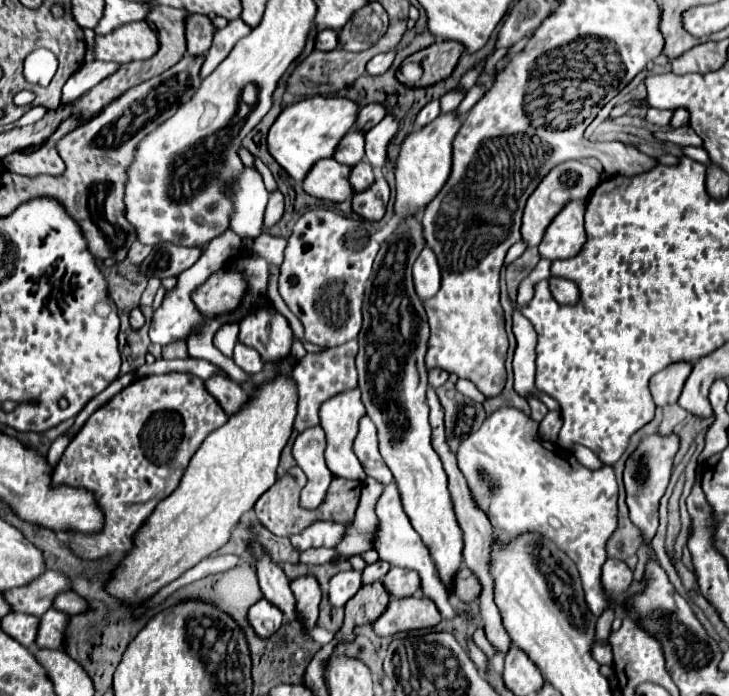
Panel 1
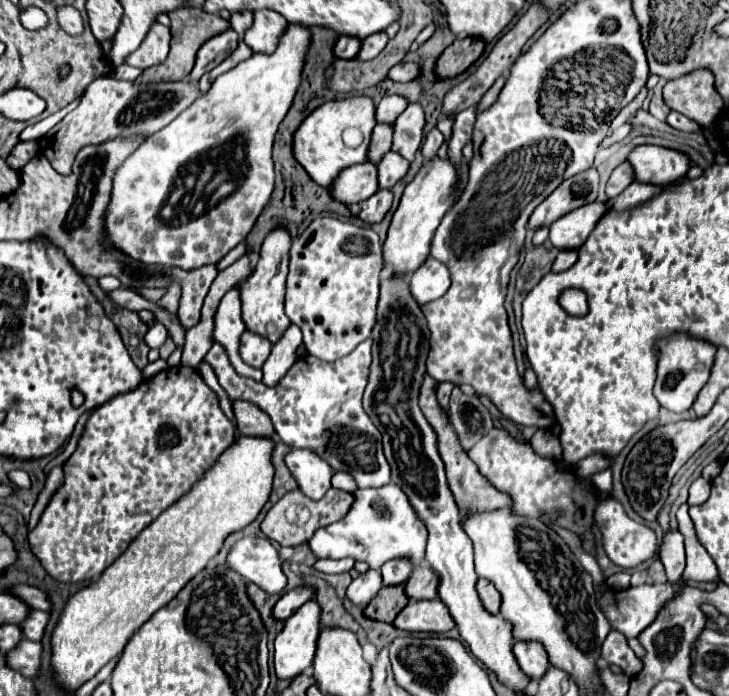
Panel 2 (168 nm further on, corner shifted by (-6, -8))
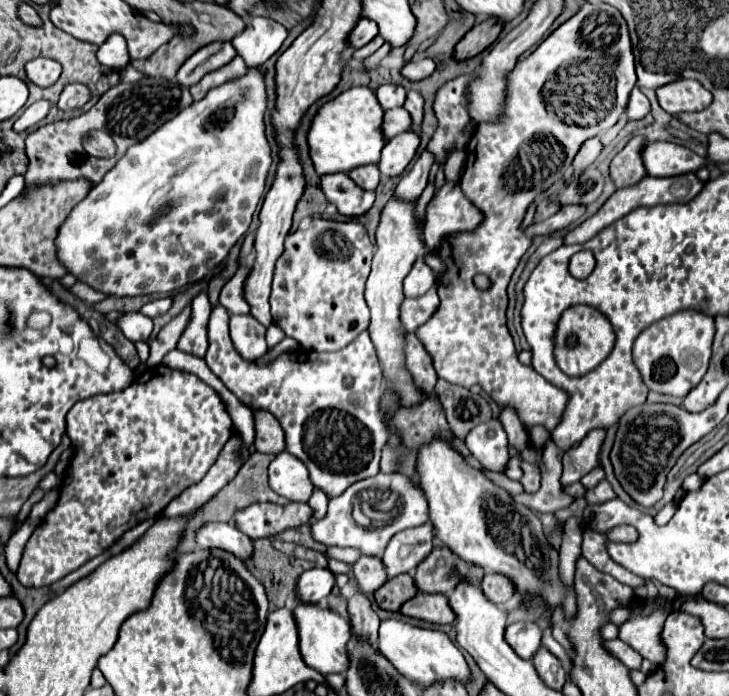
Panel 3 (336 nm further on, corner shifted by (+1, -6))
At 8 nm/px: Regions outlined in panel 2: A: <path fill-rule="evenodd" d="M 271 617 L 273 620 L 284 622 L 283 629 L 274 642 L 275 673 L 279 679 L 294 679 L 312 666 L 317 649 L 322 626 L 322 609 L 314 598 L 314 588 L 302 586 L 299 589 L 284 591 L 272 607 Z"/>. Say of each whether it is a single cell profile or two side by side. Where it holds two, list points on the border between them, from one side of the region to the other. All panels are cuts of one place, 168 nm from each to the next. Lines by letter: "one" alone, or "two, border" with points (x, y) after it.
A: two, border (313, 598), (307, 599), (284, 622)

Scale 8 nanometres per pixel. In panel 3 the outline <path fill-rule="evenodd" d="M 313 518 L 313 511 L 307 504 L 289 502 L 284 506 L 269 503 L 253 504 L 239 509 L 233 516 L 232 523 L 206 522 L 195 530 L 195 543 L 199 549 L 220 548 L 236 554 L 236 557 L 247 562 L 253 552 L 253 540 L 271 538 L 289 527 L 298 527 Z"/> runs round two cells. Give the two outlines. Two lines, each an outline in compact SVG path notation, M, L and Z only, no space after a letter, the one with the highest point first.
M289 502L284 506L269 503L253 504L239 509L233 516L233 524L250 540L271 538L289 527L298 527L313 518L307 504Z
M206 522L195 530L195 543L199 549L220 548L236 554L247 562L253 552L253 540L241 533L233 523Z

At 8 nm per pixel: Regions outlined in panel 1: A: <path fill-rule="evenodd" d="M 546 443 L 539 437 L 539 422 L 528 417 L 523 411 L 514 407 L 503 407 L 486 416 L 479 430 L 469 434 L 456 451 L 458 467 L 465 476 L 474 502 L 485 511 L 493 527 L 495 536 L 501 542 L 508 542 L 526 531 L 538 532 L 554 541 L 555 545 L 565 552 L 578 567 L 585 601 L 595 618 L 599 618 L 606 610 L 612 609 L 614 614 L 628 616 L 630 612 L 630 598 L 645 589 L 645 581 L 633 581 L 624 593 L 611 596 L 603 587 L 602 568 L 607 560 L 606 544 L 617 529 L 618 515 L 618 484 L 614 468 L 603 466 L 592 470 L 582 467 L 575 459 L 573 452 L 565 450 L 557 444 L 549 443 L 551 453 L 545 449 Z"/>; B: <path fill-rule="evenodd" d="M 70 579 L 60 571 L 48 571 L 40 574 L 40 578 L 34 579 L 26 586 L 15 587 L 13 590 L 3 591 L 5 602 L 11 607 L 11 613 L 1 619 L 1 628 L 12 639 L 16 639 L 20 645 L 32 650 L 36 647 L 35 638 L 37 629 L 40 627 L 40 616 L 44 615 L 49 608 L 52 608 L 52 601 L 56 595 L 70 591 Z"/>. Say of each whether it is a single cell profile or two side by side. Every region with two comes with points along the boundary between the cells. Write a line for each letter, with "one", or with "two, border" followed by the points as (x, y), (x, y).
A: one
B: two, border (12, 612), (26, 612), (39, 617)

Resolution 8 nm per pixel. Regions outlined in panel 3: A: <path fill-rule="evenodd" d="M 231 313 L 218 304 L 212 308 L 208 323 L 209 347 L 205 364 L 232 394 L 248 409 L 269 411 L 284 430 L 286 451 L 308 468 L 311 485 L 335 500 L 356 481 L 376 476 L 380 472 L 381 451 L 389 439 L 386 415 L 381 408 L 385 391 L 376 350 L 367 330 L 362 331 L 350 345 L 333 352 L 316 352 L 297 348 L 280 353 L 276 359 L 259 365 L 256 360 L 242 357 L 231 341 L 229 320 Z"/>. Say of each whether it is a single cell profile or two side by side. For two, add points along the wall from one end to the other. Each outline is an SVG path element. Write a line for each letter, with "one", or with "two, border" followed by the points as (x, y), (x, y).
A: one

